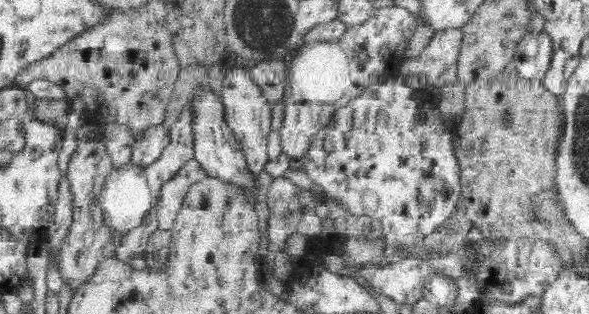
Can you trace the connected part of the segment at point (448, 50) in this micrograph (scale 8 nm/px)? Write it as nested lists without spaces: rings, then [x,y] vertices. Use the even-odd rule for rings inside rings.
[[[447,28],[436,30],[432,35],[431,41],[428,41],[427,47],[419,54],[418,58],[409,60],[403,58],[403,61],[408,62],[408,71],[413,77],[423,77],[426,83],[433,87],[443,87],[450,81],[456,81],[457,63],[461,51],[461,28]]]

